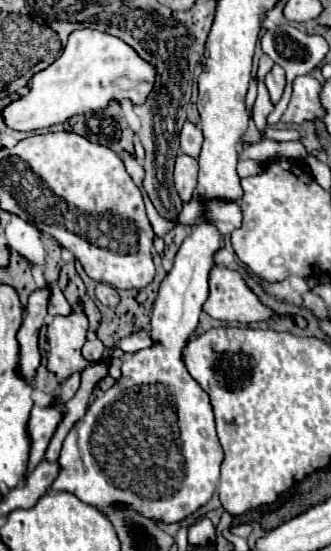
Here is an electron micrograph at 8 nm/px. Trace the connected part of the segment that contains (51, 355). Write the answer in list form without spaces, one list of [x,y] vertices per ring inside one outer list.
[[[78,303],[68,317],[52,317],[52,321],[48,323],[48,369],[56,373],[60,381],[66,381],[72,373],[76,373],[76,369],[80,369],[82,373],[94,364],[80,355],[80,347],[86,341],[86,333],[88,317],[84,313],[82,303]]]

